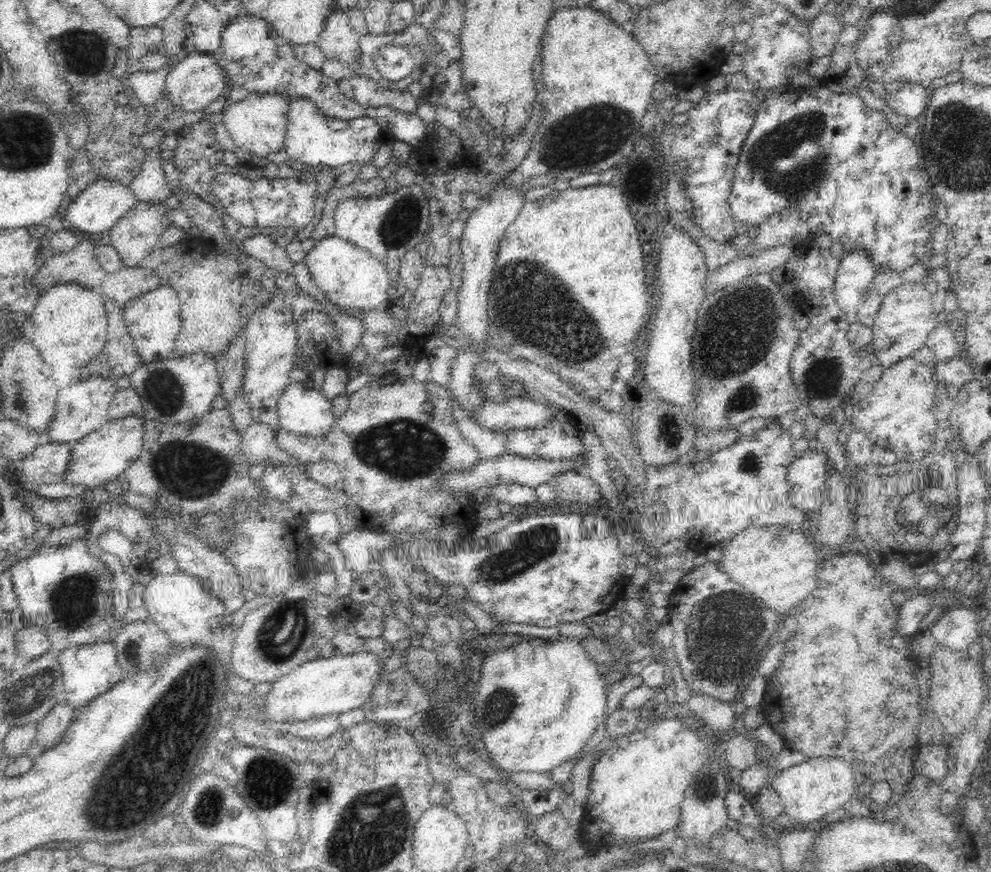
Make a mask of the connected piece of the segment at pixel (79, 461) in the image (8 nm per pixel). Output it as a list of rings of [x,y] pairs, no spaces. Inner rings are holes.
[[[132,414],[126,418],[107,421],[98,430],[87,434],[86,438],[81,438],[80,442],[73,444],[70,453],[70,462],[64,475],[64,483],[71,484],[73,487],[84,487],[90,498],[96,497],[98,490],[103,484],[119,479],[120,475],[140,456],[143,449],[144,423],[147,418],[142,414]]]

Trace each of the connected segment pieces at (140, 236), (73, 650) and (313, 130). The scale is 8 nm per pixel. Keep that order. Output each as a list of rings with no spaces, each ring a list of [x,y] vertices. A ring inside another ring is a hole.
[[[137,202],[132,210],[129,210],[118,222],[108,231],[104,237],[108,244],[112,245],[116,252],[122,257],[122,266],[138,267],[148,256],[148,253],[158,248],[161,234],[172,223],[169,221],[169,210],[164,202]]]
[[[112,642],[71,646],[58,653],[57,663],[60,663],[63,674],[64,699],[72,705],[74,712],[124,678],[125,674],[118,664],[117,656],[116,646]]]
[[[304,97],[290,101],[287,117],[287,140],[283,155],[289,165],[304,162],[308,166],[324,164],[336,168],[351,165],[361,169],[370,164],[378,150],[388,149],[396,141],[387,119],[362,117],[347,121],[327,117],[320,112],[316,103]]]

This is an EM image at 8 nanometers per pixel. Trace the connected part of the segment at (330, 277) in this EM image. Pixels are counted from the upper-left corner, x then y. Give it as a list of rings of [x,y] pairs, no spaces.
[[[332,235],[319,240],[307,252],[305,263],[310,276],[320,291],[343,312],[372,311],[383,308],[390,301],[390,284],[387,268],[370,252],[352,241]]]

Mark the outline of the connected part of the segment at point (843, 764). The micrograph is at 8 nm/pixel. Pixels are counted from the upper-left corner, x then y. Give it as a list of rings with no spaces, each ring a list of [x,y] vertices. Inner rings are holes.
[[[812,758],[796,766],[772,772],[769,780],[770,786],[782,797],[783,811],[782,822],[784,824],[808,824],[812,820],[822,820],[822,818],[832,818],[841,815],[843,806],[852,798],[854,794],[854,774],[853,766],[840,758]]]

